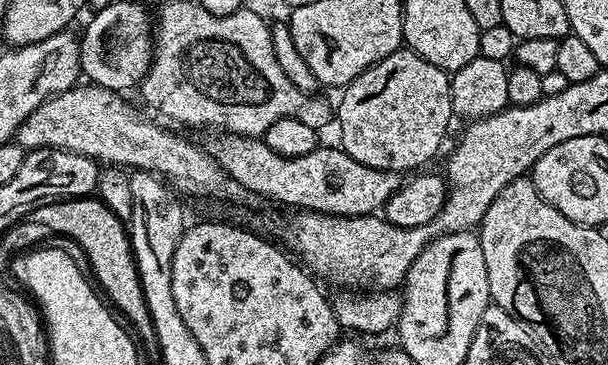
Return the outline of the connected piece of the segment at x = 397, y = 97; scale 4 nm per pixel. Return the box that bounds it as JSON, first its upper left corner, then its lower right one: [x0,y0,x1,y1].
[337,49,453,173]

